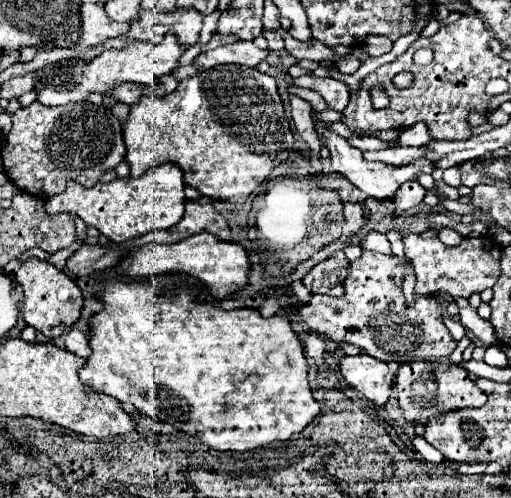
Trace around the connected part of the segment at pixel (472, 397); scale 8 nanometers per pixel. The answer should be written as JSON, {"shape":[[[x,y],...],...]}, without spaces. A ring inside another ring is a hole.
{"shape":[[[404,363],[396,375],[396,389],[402,415],[410,425],[426,425],[428,419],[434,415],[450,413],[464,407],[482,407],[486,403],[486,395],[468,377],[468,371],[454,363]]]}

